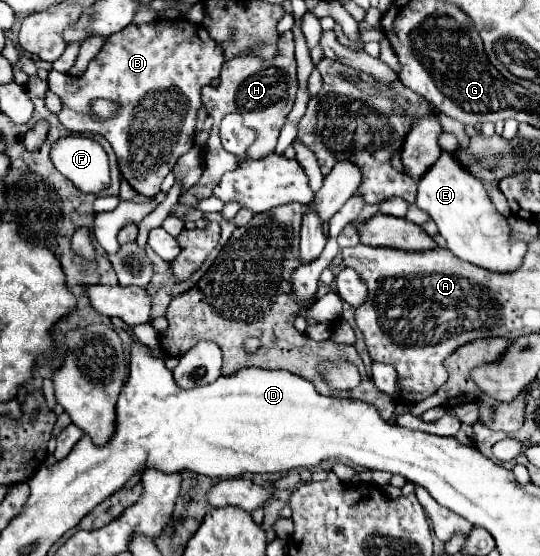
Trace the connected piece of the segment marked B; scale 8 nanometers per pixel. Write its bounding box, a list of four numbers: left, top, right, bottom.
[49,17,225,199]

